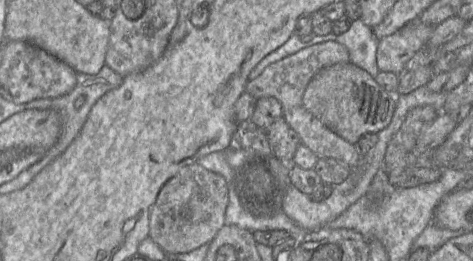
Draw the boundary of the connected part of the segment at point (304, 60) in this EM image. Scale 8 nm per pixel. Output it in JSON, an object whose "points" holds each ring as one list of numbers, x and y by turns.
{"points":[[325,41,305,47,277,62,270,64,254,80,248,81,245,92,256,99,276,98,283,111,283,118,298,134,301,144,308,147,319,159,333,158,355,169,362,159,356,145,350,144,307,111,303,105,303,95,311,79,323,68,337,63,349,62,349,53,345,46,335,41]]}

